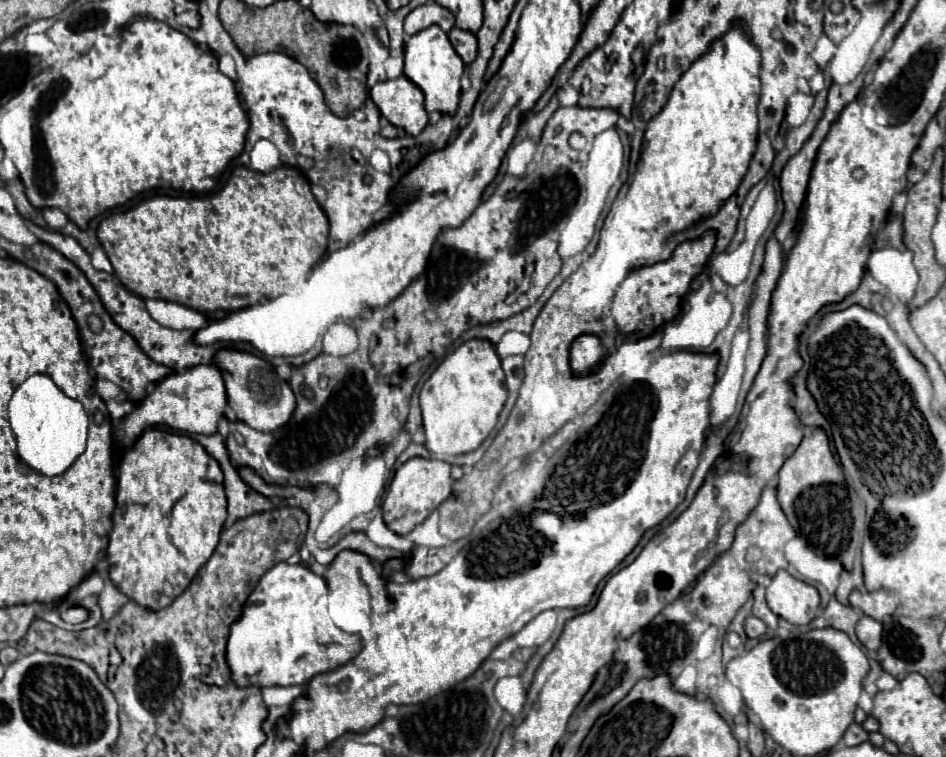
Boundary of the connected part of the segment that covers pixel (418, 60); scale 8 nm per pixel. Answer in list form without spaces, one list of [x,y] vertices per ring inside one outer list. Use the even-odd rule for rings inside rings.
[[[432,24],[430,28],[414,34],[406,42],[404,50],[404,76],[412,80],[424,92],[424,106],[428,112],[440,112],[454,116],[460,100],[460,76],[464,72],[464,62],[452,48],[446,32]]]

